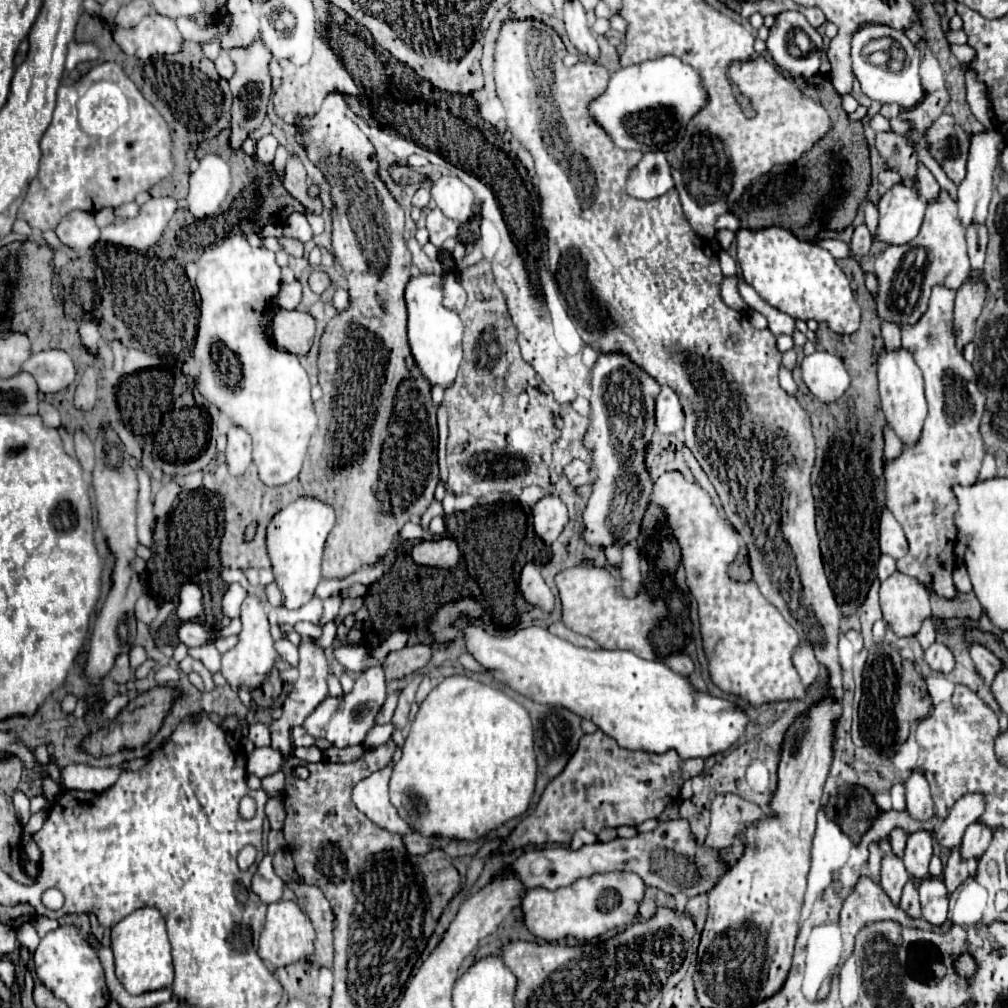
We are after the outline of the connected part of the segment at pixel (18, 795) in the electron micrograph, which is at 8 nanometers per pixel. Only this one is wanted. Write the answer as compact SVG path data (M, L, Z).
M16 790L12 798L14 798L14 808L16 808L18 820L20 820L22 824L28 824L28 818L30 818L30 800L28 800L28 796L26 796L24 792Z

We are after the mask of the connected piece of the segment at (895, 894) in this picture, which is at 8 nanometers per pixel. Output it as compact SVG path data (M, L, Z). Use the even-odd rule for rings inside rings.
M882 838L878 842L880 850L884 852L884 858L882 858L882 888L886 888L886 894L890 896L890 900L894 900L894 904L900 902L900 894L902 894L902 888L906 884L906 880L910 878L902 858L898 858L894 852L892 852L892 846L890 846L890 838Z

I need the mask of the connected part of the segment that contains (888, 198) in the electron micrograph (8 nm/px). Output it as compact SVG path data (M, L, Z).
M894 184L878 202L880 226L876 238L888 244L906 244L914 240L926 206L928 202L920 196L916 186Z

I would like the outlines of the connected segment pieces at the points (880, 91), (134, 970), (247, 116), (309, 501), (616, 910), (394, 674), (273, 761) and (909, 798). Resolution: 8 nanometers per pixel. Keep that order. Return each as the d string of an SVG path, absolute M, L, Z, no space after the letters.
M886 26L860 28L852 38L852 68L862 92L880 104L898 104L900 108L914 108L924 96L920 86L920 52L910 44L904 32Z
M138 908L122 918L112 928L112 950L118 980L128 992L150 992L154 988L170 988L174 980L172 948L166 934L166 924L156 908Z
M256 38L252 42L252 46L246 48L230 48L230 58L236 64L236 74L230 80L230 90L234 94L234 106L232 106L232 148L240 148L244 138L248 136L248 128L258 128L266 116L266 104L272 96L272 78L268 72L268 64L270 64L270 56L268 56L268 48L262 44L260 38Z
M302 496L280 510L266 528L266 548L272 560L274 580L284 594L286 608L300 608L312 600L320 580L322 548L328 532L334 526L334 508L314 496Z
M632 872L594 874L552 892L544 888L534 888L522 900L524 922L534 936L546 942L562 940L566 936L590 942L600 938L606 930L624 928L626 924L632 924L634 916L638 914L638 904L644 896L644 888L646 886L642 878Z
M414 644L414 646L404 646L398 652L390 652L386 662L384 662L384 672L390 676L390 680L402 678L406 674L412 674L426 666L430 660L430 648L424 644Z
M266 746L266 748L256 748L248 756L246 770L250 774L256 774L258 778L264 778L264 776L270 776L270 774L282 770L282 764L284 764L284 754L278 748Z
M912 770L904 786L906 786L906 808L910 816L916 820L930 818L934 814L934 802L926 776L920 770Z

